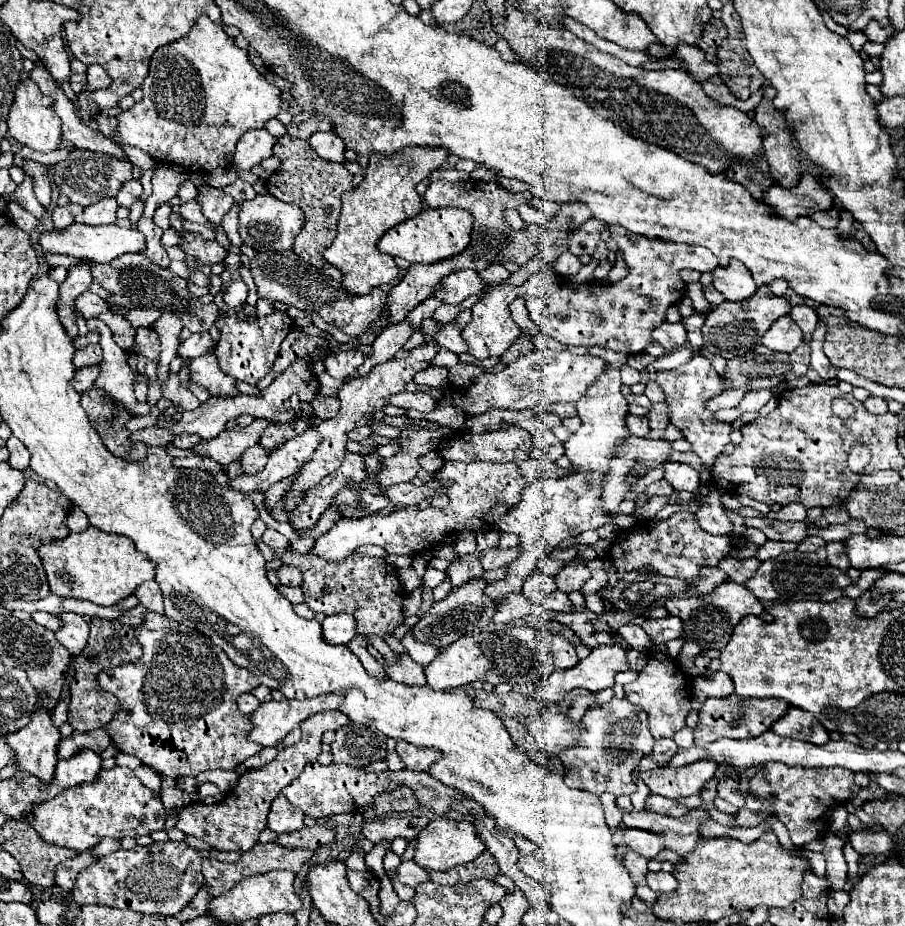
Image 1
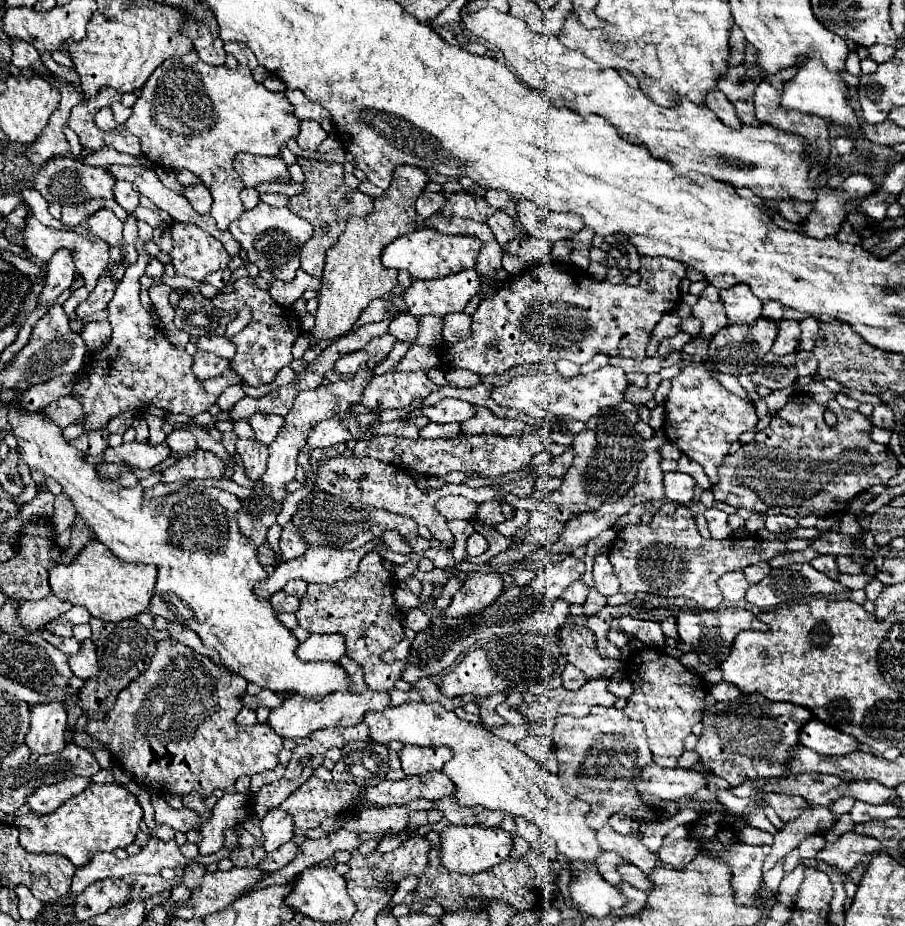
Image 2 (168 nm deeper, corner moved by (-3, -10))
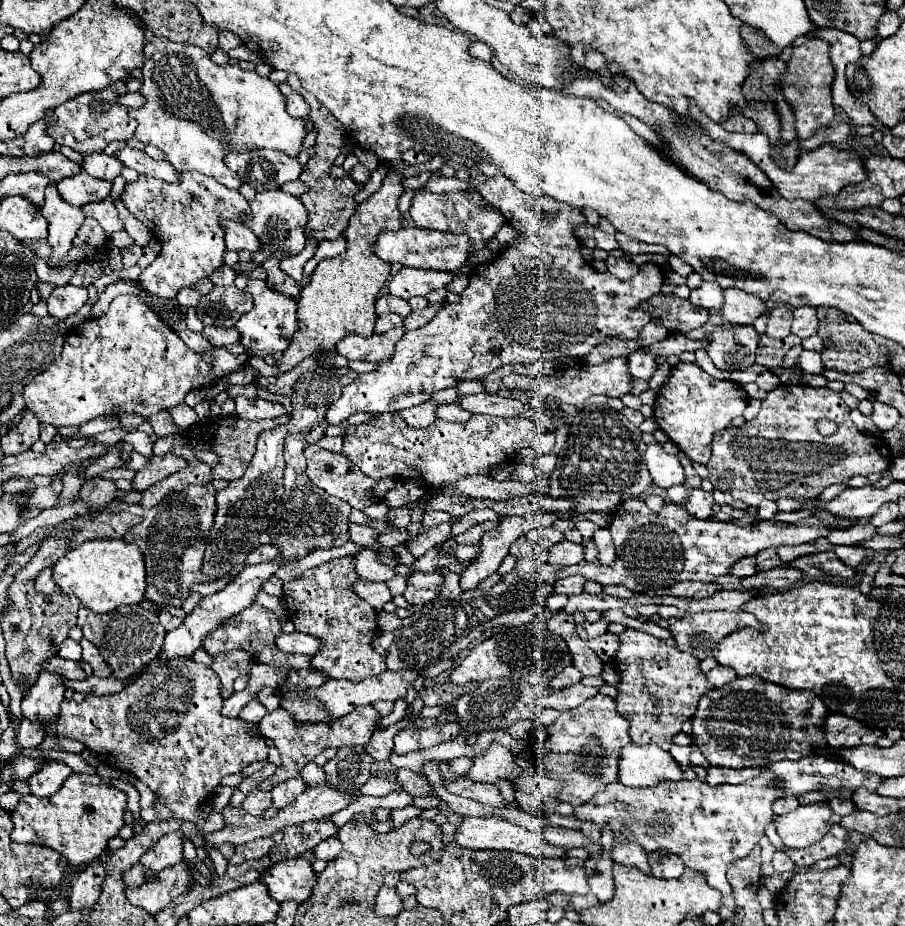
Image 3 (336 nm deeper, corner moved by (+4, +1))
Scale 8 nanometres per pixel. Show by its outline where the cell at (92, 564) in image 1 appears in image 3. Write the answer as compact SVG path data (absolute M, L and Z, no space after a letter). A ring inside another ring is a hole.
M91 540L69 550L53 566L53 578L63 592L75 594L83 606L97 614L115 610L121 604L141 604L145 598L145 564L137 544L125 540Z

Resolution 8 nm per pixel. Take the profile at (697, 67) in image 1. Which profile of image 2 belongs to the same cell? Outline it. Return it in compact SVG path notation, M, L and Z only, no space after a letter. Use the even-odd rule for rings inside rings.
M712 89L712 91L706 95L706 105L708 105L718 117L722 117L722 121L726 121L726 125L730 125L730 127L742 125L740 119L736 117L734 105L732 105L718 89Z

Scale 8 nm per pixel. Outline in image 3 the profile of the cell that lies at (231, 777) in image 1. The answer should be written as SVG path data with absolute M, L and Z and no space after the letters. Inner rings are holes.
M190 840L183 843L184 860L193 864L208 880L213 881L209 869L197 859L196 847Z

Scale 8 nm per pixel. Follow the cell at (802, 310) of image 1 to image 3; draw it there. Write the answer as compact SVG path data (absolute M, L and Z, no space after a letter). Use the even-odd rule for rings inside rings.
M803 306L803 308L795 308L793 310L795 320L791 324L791 332L797 334L799 338L809 338L813 334L817 334L817 312L813 306Z

